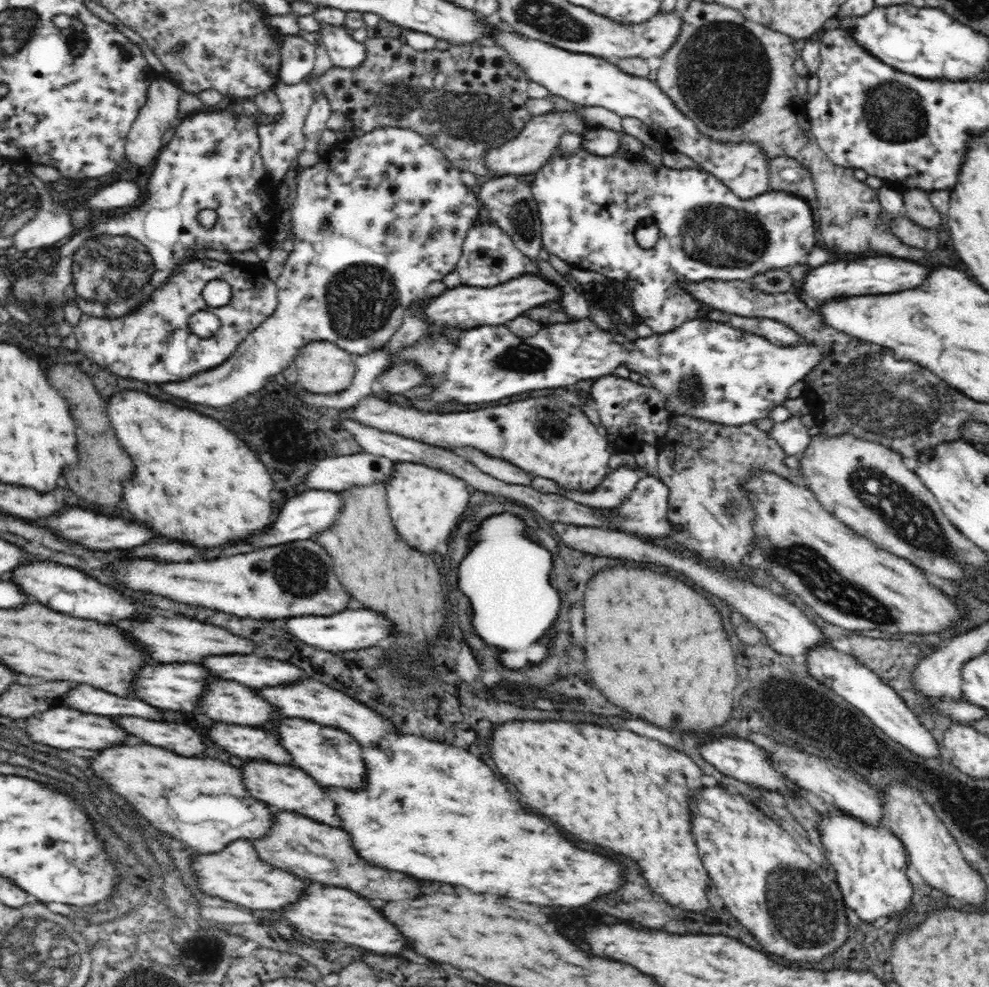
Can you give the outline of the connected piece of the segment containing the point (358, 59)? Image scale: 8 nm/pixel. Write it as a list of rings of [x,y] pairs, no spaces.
[[[320,22],[318,30],[322,43],[326,47],[334,67],[354,69],[362,66],[366,60],[366,47],[362,42],[356,41],[351,31],[344,26],[334,26]]]

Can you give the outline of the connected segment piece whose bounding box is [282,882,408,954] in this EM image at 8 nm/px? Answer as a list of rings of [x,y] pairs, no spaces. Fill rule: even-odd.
[[[308,882],[308,888],[298,898],[296,904],[286,906],[282,916],[294,926],[302,936],[312,940],[328,940],[328,942],[348,942],[354,946],[362,946],[364,950],[372,950],[376,954],[396,954],[400,948],[406,948],[406,938],[390,924],[378,908],[374,908],[366,898],[346,890],[346,888],[332,888],[320,886],[318,882]]]

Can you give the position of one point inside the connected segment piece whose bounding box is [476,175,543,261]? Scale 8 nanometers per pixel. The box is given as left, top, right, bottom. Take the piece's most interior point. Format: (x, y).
(511, 204)

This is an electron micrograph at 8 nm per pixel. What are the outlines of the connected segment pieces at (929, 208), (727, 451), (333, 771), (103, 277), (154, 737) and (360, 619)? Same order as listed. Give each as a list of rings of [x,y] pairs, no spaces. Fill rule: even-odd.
[[[920,188],[901,190],[906,217],[922,228],[940,229],[943,216],[934,209],[928,192]]]
[[[676,414],[672,415],[669,423],[670,429],[656,445],[658,476],[669,488],[667,500],[667,517],[671,524],[669,537],[677,544],[683,544],[687,550],[693,550],[703,560],[719,560],[724,566],[740,570],[744,565],[744,558],[756,552],[753,529],[756,507],[750,501],[744,484],[754,472],[760,471],[773,472],[782,478],[790,478],[790,469],[784,463],[786,451],[774,437],[770,437],[768,431],[760,430],[753,423],[730,427]]]
[[[284,716],[274,724],[273,731],[280,736],[286,752],[292,756],[294,766],[308,772],[308,776],[318,780],[318,784],[340,786],[340,788],[350,788],[350,790],[358,790],[364,784],[366,768],[360,756],[360,744],[347,732],[342,732],[338,727]]]
[[[223,110],[197,113],[183,119],[176,125],[172,140],[161,149],[150,166],[152,176],[146,184],[144,202],[140,200],[140,206],[134,208],[96,214],[93,224],[75,231],[68,240],[64,240],[65,244],[58,248],[60,258],[52,272],[20,266],[11,288],[14,298],[20,304],[33,304],[34,308],[48,306],[50,310],[63,308],[66,300],[72,300],[83,314],[96,318],[120,318],[132,314],[160,286],[167,284],[168,278],[178,272],[180,264],[204,259],[200,257],[202,250],[248,252],[255,251],[258,244],[272,242],[283,207],[278,203],[271,203],[266,208],[254,204],[260,202],[256,186],[266,178],[257,126],[254,117],[243,111],[234,114]],[[203,209],[214,209],[218,213],[211,228],[203,227],[196,219]],[[126,246],[137,251],[129,251],[129,256],[130,253],[135,258],[137,256],[138,262],[145,262],[145,253],[149,252],[156,270],[152,280],[139,292],[120,302],[109,302],[110,297],[106,293],[118,288],[122,279],[118,254]]]
[[[118,716],[114,722],[118,722],[128,732],[134,732],[146,744],[178,752],[180,756],[204,756],[206,746],[202,734],[184,724],[144,720],[138,716]]]
[[[344,610],[332,616],[297,616],[286,617],[282,620],[282,630],[292,638],[306,642],[308,646],[338,652],[338,650],[360,650],[374,646],[376,642],[390,636],[390,622],[376,612],[370,610]]]

